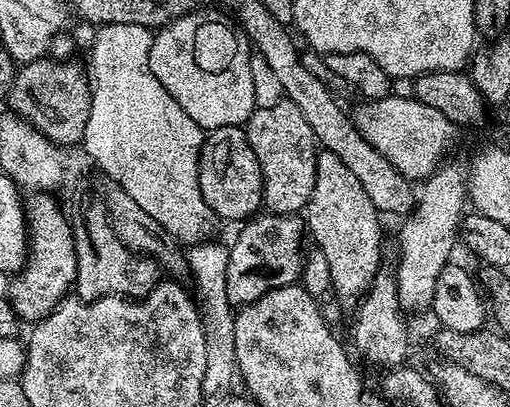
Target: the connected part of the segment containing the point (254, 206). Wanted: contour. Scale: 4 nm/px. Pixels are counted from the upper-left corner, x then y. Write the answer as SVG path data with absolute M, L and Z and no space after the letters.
M241 126L218 127L205 136L204 146L200 152L200 162L198 163L198 187L202 191L202 199L206 199L206 203L221 222L236 221L235 223L243 223L261 212L264 204L262 167L258 167L254 147L250 147L250 139L245 135Z

